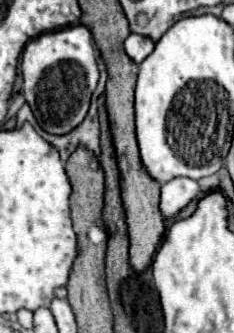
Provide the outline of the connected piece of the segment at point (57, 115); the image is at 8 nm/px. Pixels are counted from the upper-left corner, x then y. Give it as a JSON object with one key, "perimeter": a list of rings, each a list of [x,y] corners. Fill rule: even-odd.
{"perimeter":[[[72,25],[32,39],[22,53],[22,77],[24,97],[42,129],[54,135],[70,133],[86,117],[90,97],[100,77],[90,29]]]}

